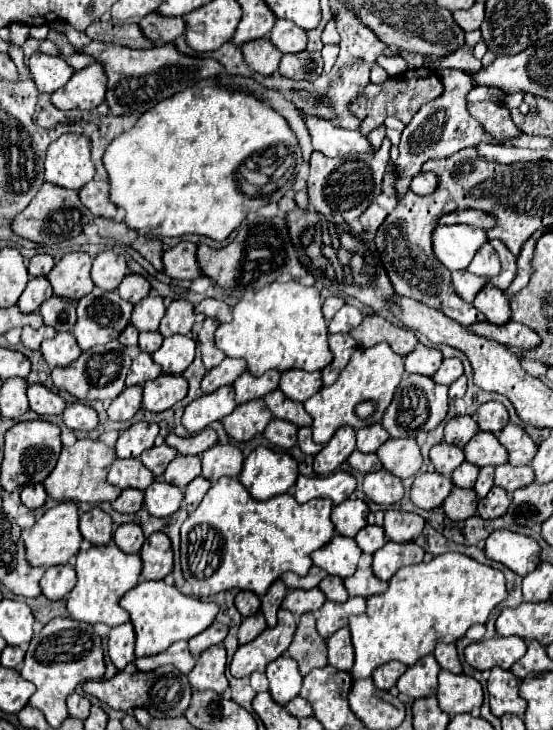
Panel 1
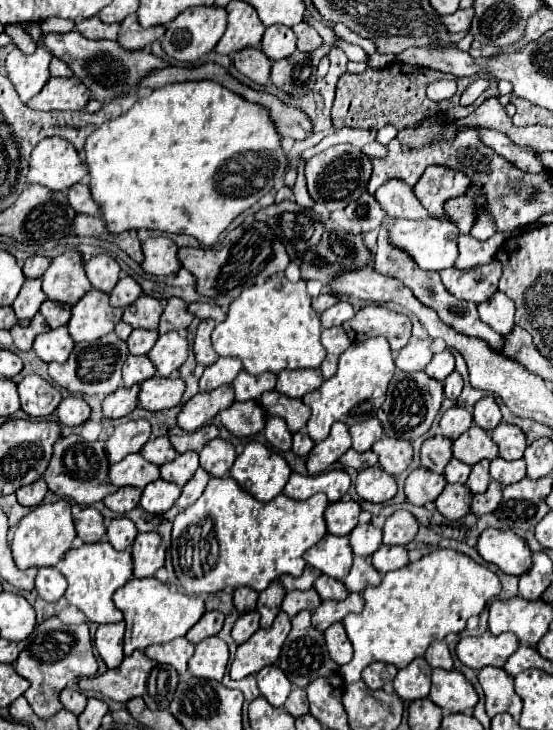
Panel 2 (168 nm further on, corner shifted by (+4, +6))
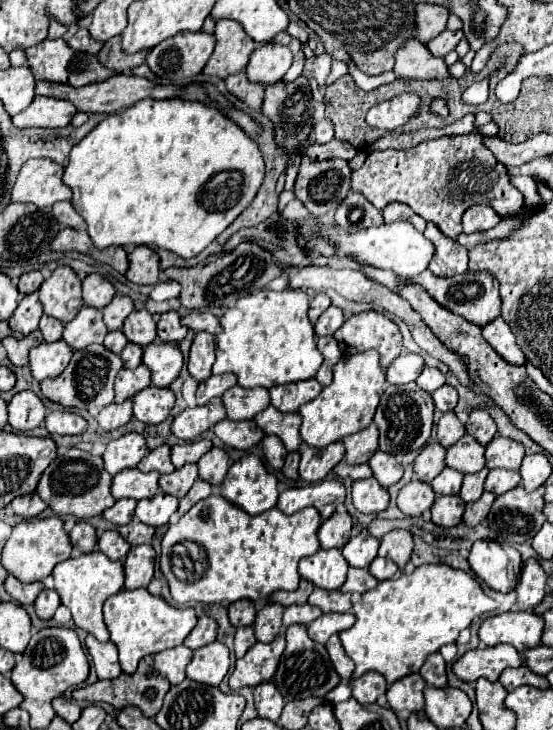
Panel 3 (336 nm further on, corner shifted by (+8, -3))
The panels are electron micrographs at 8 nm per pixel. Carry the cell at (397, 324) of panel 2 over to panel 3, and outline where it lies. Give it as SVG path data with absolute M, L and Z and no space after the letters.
M367 310L351 316L333 334L345 356L359 354L369 348L381 354L381 366L387 368L403 350L399 326L385 314Z

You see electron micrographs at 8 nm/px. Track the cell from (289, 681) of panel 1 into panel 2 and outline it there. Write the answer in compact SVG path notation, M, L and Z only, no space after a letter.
M263 667L257 675L257 687L261 691L261 695L273 705L273 707L283 707L283 703L287 701L289 693L291 693L291 683L285 677L285 673L275 667Z

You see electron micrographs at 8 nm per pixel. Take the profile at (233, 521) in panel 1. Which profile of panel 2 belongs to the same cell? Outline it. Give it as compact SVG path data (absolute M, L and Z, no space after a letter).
M213 477L203 495L191 507L183 509L173 521L171 557L181 587L189 595L217 593L227 587L251 587L255 591L263 591L271 581L275 581L283 573L299 577L305 569L305 561L301 559L303 551L317 545L319 539L327 535L323 519L323 511L327 505L329 501L323 493L317 493L307 501L293 501L281 493L277 495L277 499L263 503L245 493L231 477Z

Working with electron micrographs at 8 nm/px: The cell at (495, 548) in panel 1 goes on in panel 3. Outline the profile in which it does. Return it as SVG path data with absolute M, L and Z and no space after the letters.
M479 540L469 554L471 570L493 590L511 592L521 574L521 554L495 540Z

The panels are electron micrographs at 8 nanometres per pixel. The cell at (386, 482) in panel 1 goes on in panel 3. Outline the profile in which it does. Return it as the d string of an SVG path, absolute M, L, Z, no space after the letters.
M365 478L353 482L353 506L363 514L379 514L389 504L389 492L375 480Z

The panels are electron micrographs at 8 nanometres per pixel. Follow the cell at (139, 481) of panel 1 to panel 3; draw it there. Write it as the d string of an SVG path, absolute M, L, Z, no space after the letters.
M125 468L119 474L113 476L111 482L111 494L115 500L119 498L151 498L159 494L159 472L141 472L137 468Z

